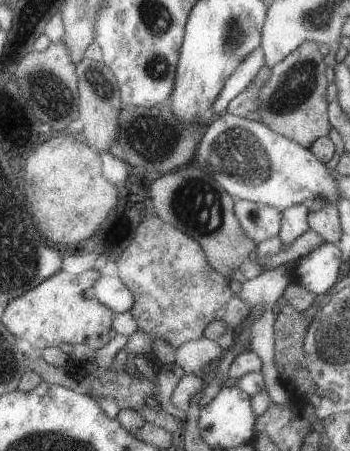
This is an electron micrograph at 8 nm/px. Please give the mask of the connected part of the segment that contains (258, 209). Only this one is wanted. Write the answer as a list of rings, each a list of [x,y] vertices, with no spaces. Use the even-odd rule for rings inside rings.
[[[233,198],[233,213],[243,233],[256,244],[278,235],[281,213],[275,207]]]

